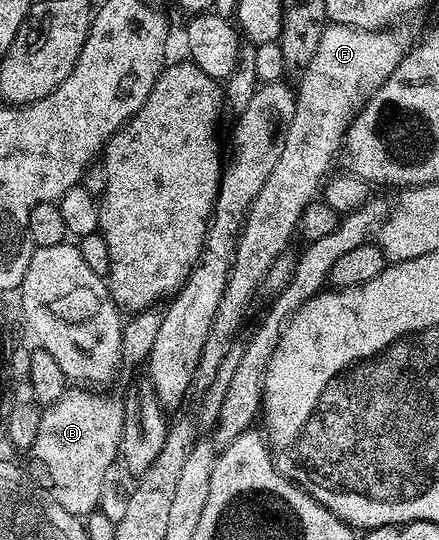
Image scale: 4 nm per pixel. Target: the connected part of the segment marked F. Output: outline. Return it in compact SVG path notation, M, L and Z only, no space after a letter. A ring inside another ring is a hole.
M329 23L314 56L302 69L304 78L300 88L295 89L296 113L284 135L282 154L278 154L278 162L274 170L270 170L266 186L258 190L252 207L244 217L244 227L240 230L236 253L232 256L232 268L228 271L226 290L222 294L222 302L218 302L218 314L214 314L206 344L202 346L194 381L197 393L204 392L214 381L218 366L234 339L232 331L243 316L244 307L251 302L256 290L261 289L270 266L288 250L292 235L297 235L302 210L317 199L324 174L332 159L335 156L337 159L353 116L380 84L394 74L407 54L410 41L402 33L392 31L396 30L371 32Z

